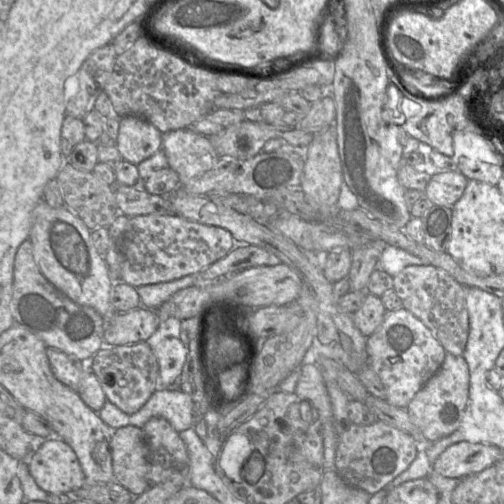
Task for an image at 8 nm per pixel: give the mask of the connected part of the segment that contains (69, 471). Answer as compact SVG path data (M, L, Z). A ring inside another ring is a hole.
M60 438L47 439L26 460L30 475L48 494L71 494L85 484L73 449Z

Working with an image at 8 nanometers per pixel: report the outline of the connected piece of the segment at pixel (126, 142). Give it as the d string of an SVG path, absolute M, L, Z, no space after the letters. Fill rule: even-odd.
M127 115L119 118L115 146L123 160L138 165L162 148L162 135L146 119Z

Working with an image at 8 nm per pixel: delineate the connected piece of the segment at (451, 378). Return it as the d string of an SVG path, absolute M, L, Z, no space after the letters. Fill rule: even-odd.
M447 353L440 369L414 396L406 410L413 424L429 442L436 442L455 432L464 417L469 400L469 367L463 356Z

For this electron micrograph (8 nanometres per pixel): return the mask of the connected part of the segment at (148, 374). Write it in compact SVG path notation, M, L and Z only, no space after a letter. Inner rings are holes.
M147 342L119 346L104 345L89 359L106 400L126 414L137 412L160 387L159 364Z

